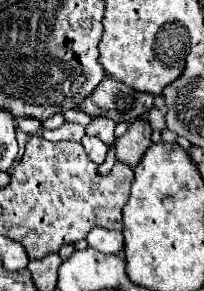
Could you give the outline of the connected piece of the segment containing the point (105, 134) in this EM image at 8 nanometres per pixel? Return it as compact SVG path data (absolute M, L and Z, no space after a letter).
M98 116L98 118L92 118L92 122L86 126L86 134L88 136L96 136L100 138L102 142L106 144L114 144L114 122L110 118L104 118L104 116Z

